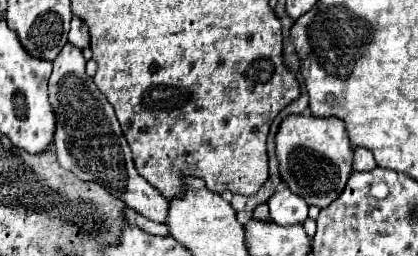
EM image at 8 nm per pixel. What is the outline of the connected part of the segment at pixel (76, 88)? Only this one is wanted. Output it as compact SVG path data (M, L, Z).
M66 43L60 55L54 59L54 69L48 83L48 97L58 119L54 133L58 163L64 169L72 171L78 179L102 185L134 211L162 223L162 219L166 219L168 199L164 199L158 189L154 189L146 179L138 175L114 109L102 95L102 91L98 91L96 83L84 73L84 67L86 59L82 57L82 51L78 51L78 47L70 43Z

